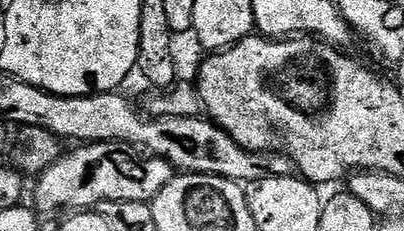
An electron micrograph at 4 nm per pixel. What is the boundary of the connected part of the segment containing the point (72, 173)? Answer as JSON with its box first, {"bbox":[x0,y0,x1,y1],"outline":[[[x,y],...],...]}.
{"bbox":[34,142,173,214],"outline":[[[87,142],[76,148],[79,148],[76,152],[64,151],[53,166],[38,173],[34,207],[40,213],[55,214],[51,212],[59,212],[62,208],[91,210],[106,200],[150,202],[173,179],[171,163],[159,156],[144,154],[129,144]]]}

